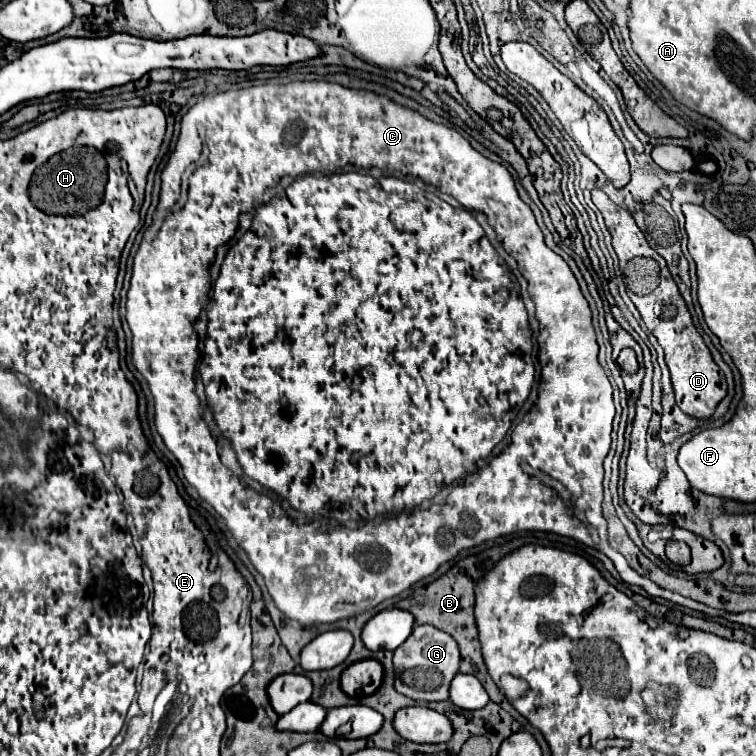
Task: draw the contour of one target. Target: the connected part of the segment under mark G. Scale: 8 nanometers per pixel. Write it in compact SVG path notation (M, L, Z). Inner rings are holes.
M424 624L424 626L414 626L412 638L408 638L404 646L394 650L392 662L394 662L396 692L416 702L440 702L440 700L448 700L450 680L458 674L460 650L450 634Z

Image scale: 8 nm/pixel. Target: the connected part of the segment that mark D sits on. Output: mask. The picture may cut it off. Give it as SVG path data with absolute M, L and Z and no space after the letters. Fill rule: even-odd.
M674 288L674 300L664 300L668 298L668 294L660 298L656 292L650 292L646 296L638 296L630 292L630 298L636 304L644 324L656 336L658 344L666 352L666 364L670 368L674 396L680 410L692 418L712 416L718 402L726 396L726 378L724 378L724 372L718 368L718 364L712 360L712 354L706 348L696 326L692 324L692 316L678 288Z

